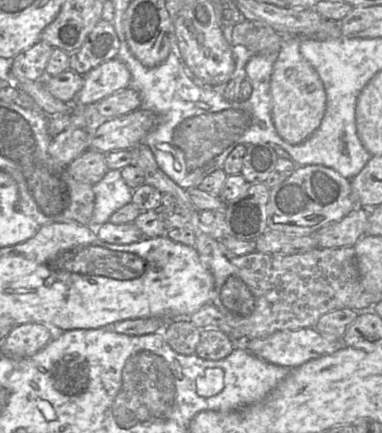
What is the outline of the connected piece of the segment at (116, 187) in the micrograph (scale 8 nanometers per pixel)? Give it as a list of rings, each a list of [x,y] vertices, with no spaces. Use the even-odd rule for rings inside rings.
[[[118,169],[108,170],[105,176],[92,185],[95,194],[93,215],[88,227],[100,226],[111,215],[132,202],[133,190],[125,183]]]

